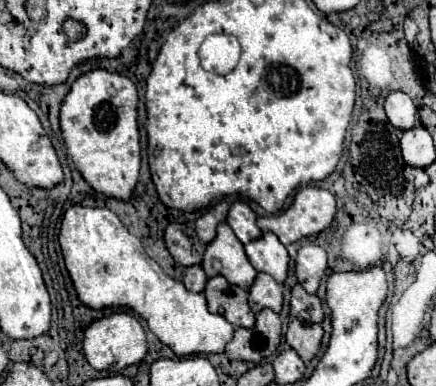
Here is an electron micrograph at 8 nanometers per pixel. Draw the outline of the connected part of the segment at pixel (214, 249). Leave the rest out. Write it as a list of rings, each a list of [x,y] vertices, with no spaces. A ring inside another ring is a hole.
[[[226,222],[218,226],[216,238],[206,246],[202,268],[210,278],[220,274],[228,278],[228,282],[246,290],[256,280],[256,270],[248,262],[242,242]]]

